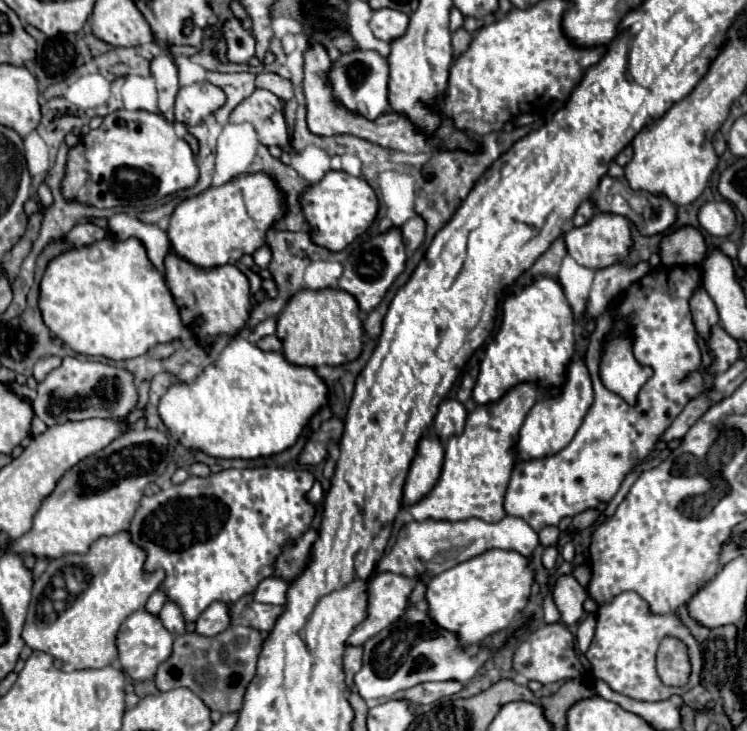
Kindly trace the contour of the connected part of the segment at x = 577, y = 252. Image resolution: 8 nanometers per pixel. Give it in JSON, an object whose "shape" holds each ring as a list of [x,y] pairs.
{"shape":[[[598,212],[590,224],[582,228],[570,228],[564,232],[564,240],[568,246],[568,254],[586,268],[600,270],[612,264],[618,264],[626,260],[632,248],[632,234],[630,234],[630,222],[624,216],[614,216],[608,212]]]}

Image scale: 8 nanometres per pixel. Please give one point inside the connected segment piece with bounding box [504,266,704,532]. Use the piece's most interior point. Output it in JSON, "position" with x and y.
{"position":[614,437]}

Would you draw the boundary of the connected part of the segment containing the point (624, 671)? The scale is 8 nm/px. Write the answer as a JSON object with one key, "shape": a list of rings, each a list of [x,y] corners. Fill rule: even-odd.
{"shape":[[[622,592],[614,600],[602,604],[596,612],[596,630],[592,644],[586,652],[586,658],[592,666],[590,672],[590,684],[596,680],[604,680],[614,692],[624,694],[634,700],[646,700],[646,702],[658,702],[666,700],[674,694],[682,696],[690,688],[700,684],[700,672],[702,672],[702,650],[698,640],[692,636],[692,632],[682,624],[678,614],[654,614],[650,612],[650,606],[646,600],[642,600],[636,592]],[[664,636],[676,636],[682,642],[686,642],[690,656],[692,656],[692,676],[690,682],[682,688],[670,688],[664,686],[658,672],[656,672],[656,646]]]}

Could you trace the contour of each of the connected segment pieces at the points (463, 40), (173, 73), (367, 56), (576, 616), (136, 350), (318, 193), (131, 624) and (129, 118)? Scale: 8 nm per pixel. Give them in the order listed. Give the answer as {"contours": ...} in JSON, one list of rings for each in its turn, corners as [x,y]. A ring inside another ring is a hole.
{"contours":[[[[460,28],[460,30],[456,30],[454,34],[452,34],[452,46],[454,46],[454,56],[458,58],[462,52],[466,52],[466,48],[470,46],[470,40],[472,40],[472,36],[464,30],[464,28]]],[[[162,54],[156,56],[150,64],[152,76],[156,80],[156,92],[158,92],[158,112],[166,114],[174,108],[174,100],[178,94],[178,66],[172,56]]],[[[372,50],[344,52],[336,64],[332,64],[330,82],[334,86],[334,98],[348,110],[376,120],[388,112],[388,62]]],[[[572,574],[566,576],[558,576],[556,584],[554,584],[554,592],[552,598],[560,610],[562,622],[564,624],[576,624],[580,622],[582,614],[584,614],[584,600],[586,600],[586,588],[578,584],[578,580]]],[[[104,238],[92,246],[74,248],[54,258],[40,284],[40,310],[50,332],[78,354],[104,356],[110,360],[128,360],[146,354],[156,344],[174,342],[188,326],[182,322],[180,308],[166,284],[162,272],[148,260],[140,240]]],[[[330,170],[320,182],[306,188],[300,198],[306,222],[312,228],[312,240],[332,252],[344,250],[348,244],[352,244],[360,234],[364,234],[376,214],[378,214],[378,198],[372,186],[358,176],[350,176],[346,172],[334,172]]],[[[138,610],[134,614],[130,614],[116,636],[116,648],[118,648],[118,662],[122,666],[122,670],[136,682],[142,680],[150,680],[156,674],[156,668],[170,656],[172,652],[172,642],[174,636],[162,626],[158,616],[148,614],[146,610]]],[[[116,110],[104,116],[100,128],[82,136],[76,148],[70,148],[62,190],[66,198],[78,198],[96,208],[148,206],[168,194],[192,188],[198,176],[192,148],[176,136],[164,116]]]]}

